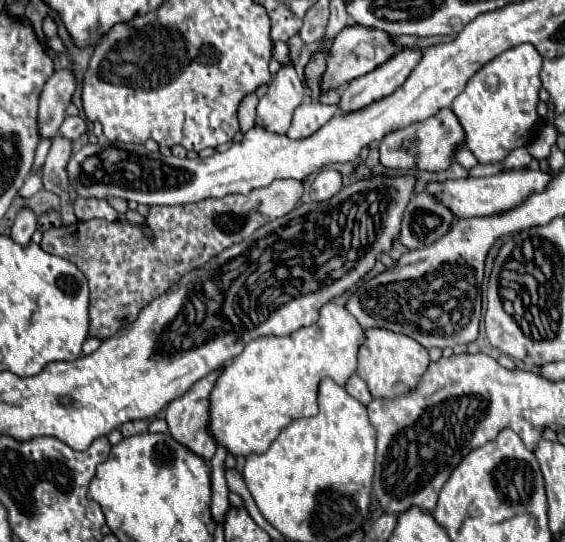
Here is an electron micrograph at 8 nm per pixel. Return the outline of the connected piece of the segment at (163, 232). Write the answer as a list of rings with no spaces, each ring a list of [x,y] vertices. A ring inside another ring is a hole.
[[[275,180],[265,188],[251,190],[247,196],[229,194],[183,206],[153,206],[147,216],[149,226],[155,230],[153,242],[143,236],[139,226],[131,226],[129,222],[89,220],[67,228],[61,226],[47,230],[41,248],[73,262],[85,274],[91,288],[89,334],[105,340],[121,330],[121,326],[135,322],[145,304],[165,294],[165,290],[175,286],[183,274],[201,268],[225,248],[249,238],[267,222],[295,210],[301,196],[301,180]]]

